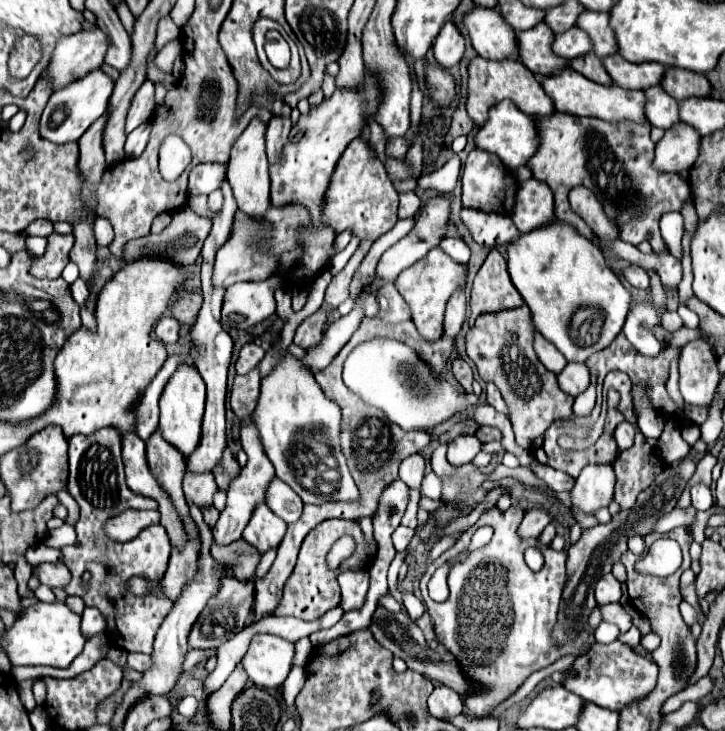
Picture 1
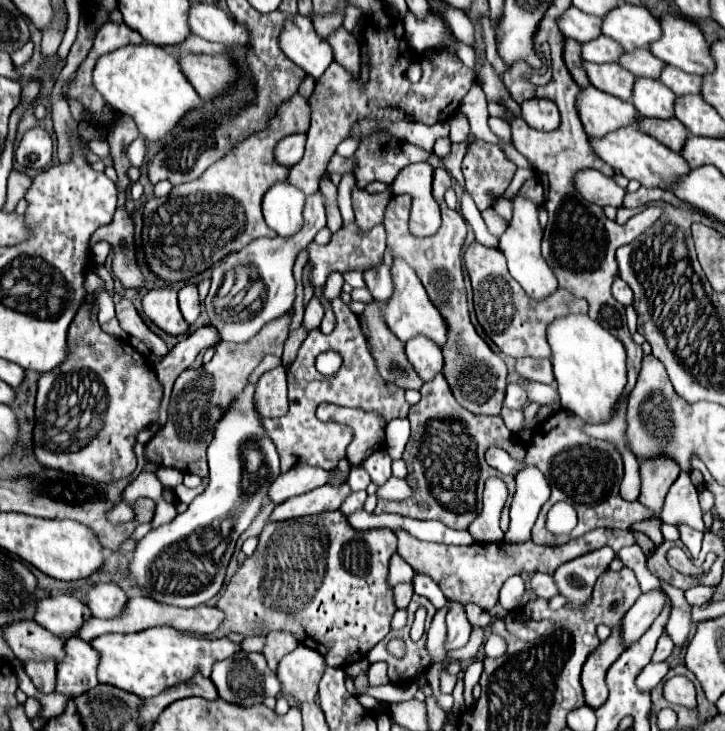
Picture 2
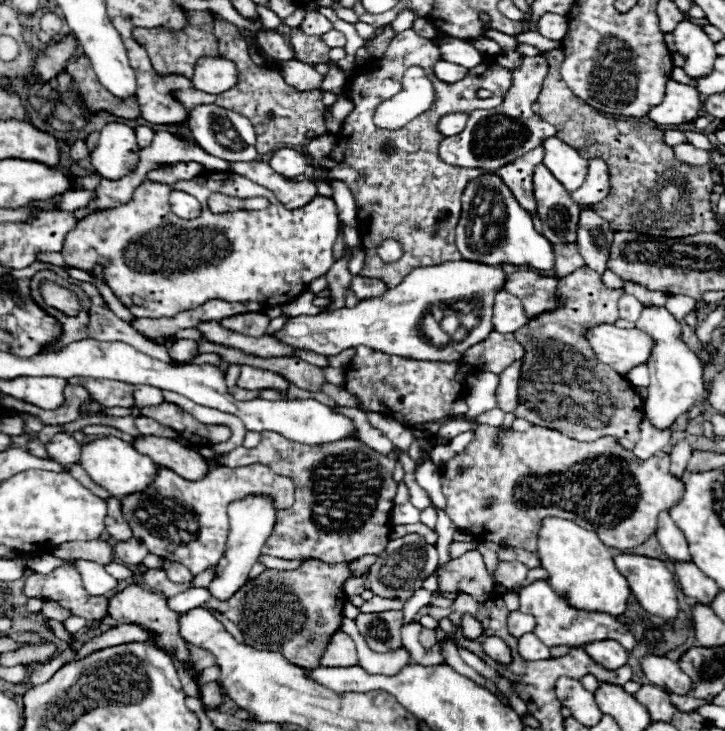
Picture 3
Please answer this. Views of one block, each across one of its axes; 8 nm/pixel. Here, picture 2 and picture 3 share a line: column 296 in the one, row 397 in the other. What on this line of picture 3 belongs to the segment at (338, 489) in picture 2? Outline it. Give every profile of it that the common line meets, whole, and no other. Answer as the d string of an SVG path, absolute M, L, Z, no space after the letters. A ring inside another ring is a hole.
M520 360L512 366L508 366L498 380L496 386L496 402L498 408L504 412L514 412L514 408L518 406L518 376L520 376Z

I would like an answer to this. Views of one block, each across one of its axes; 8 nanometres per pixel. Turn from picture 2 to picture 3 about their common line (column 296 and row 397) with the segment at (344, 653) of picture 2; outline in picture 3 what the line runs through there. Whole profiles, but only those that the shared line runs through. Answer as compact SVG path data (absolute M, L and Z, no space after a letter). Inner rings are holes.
M584 266L580 272L558 278L556 294L562 302L562 308L542 312L514 332L526 350L522 358L518 406L514 416L550 430L558 430L582 442L602 436L638 442L640 422L644 418L644 402L626 378L596 358L586 338L586 330L590 326L616 324L618 298L622 296L622 290L608 290L602 282L602 276Z

